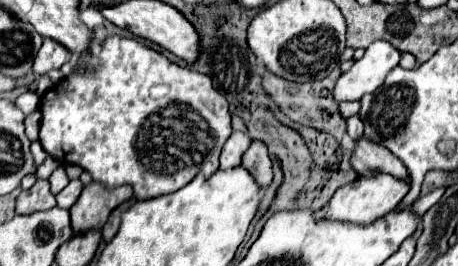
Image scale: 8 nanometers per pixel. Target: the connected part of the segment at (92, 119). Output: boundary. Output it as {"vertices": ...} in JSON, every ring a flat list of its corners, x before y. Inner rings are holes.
{"vertices":[[110,35,104,39,98,55,94,55,92,51,82,53,78,59,78,67,60,85,48,89,42,95,40,143,44,151,56,161,60,161,62,165,80,165,84,171,92,175,92,181,102,183,104,187,110,189,120,185,130,185,134,189,134,195,140,201,144,201,144,199,178,191,180,187,190,183,200,171,212,175,218,169,220,149,228,139,228,135,232,133,228,101,226,103,224,101,226,97,214,89,212,79,208,75,198,73,190,67,180,67,168,61,162,53,146,47,136,39],[170,103,186,105,188,109,198,111,208,121,210,129,200,129,196,123,190,123,186,119,164,119,158,111,162,111],[150,113,156,115,152,115,152,119,146,121]]}

